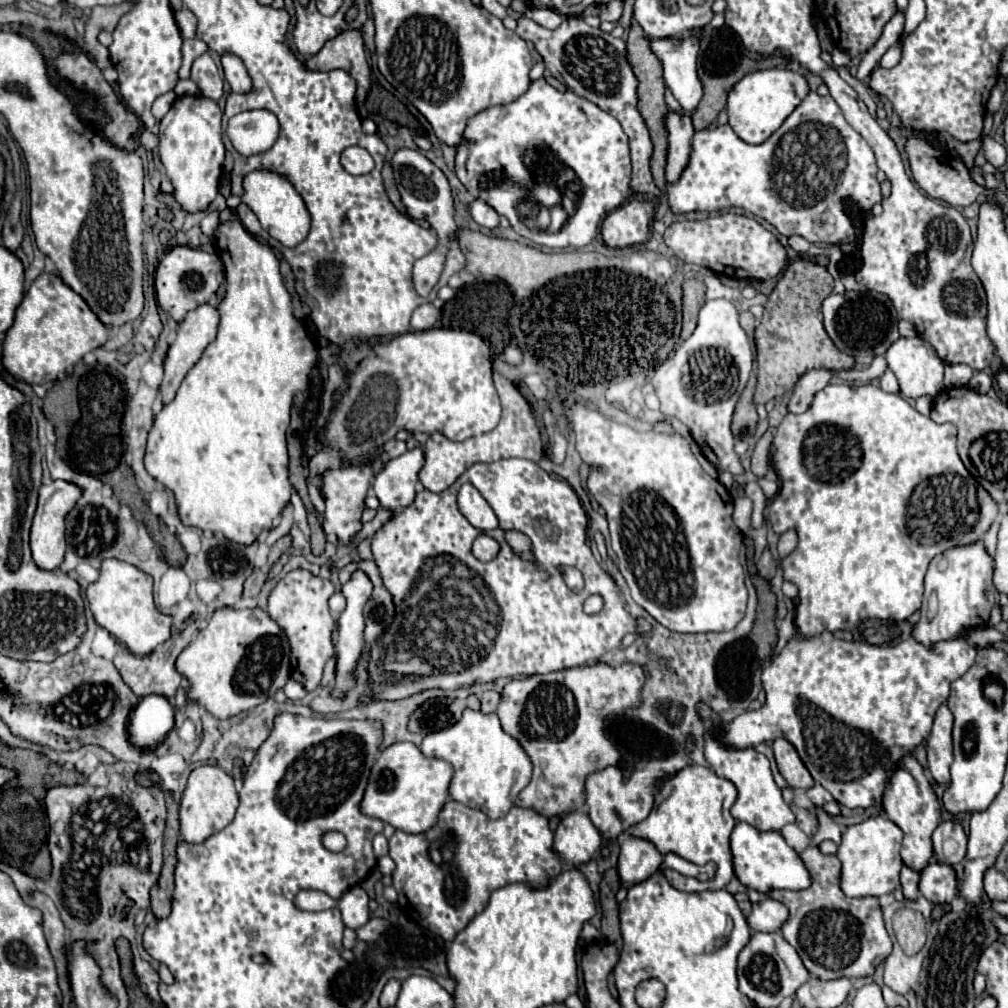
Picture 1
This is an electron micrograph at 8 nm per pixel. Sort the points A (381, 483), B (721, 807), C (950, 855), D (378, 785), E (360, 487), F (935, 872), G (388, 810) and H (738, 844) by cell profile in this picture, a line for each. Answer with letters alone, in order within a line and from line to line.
A
B
C
D G
E
F
H

